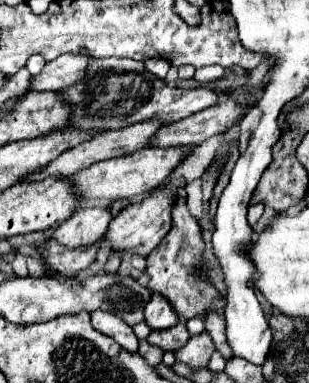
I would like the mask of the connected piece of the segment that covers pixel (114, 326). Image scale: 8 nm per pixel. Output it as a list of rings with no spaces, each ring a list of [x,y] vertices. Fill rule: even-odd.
[[[95,310],[91,314],[91,324],[101,334],[113,338],[127,352],[137,352],[139,338],[133,334],[131,326],[127,326],[119,316],[115,316],[111,312],[105,312],[105,310]]]

